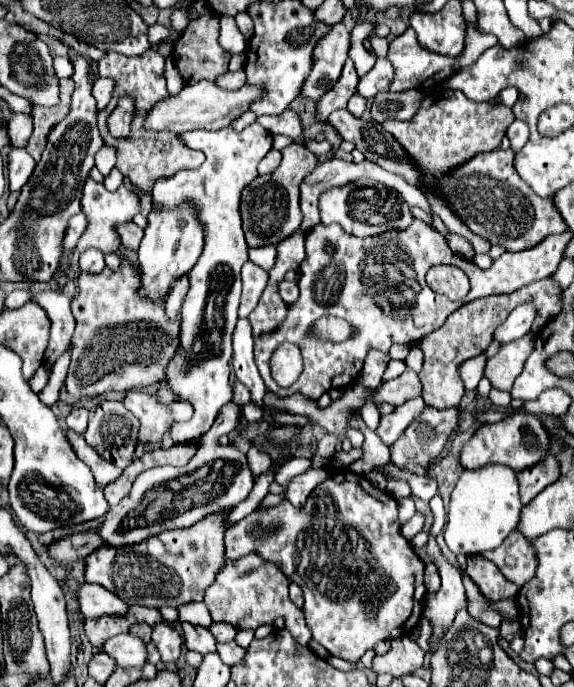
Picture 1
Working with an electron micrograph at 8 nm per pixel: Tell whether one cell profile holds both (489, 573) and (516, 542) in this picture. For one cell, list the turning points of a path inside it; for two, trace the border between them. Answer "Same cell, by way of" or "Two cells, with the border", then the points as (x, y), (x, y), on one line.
Two cells, with the border (484, 555), (487, 560), (497, 565), (497, 568), (499, 568), (501, 574), (507, 580), (519, 586), (520, 589)

